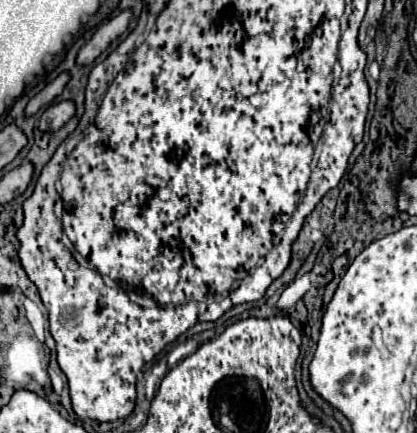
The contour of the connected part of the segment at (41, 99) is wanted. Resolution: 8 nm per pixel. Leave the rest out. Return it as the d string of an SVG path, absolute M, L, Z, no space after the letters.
M68 71L60 73L54 81L50 81L38 95L34 95L34 97L30 99L30 103L28 103L28 107L26 107L26 115L34 115L40 107L48 105L54 97L58 97L58 95L64 91L64 87L66 87L68 81L70 81L70 73L68 73Z

